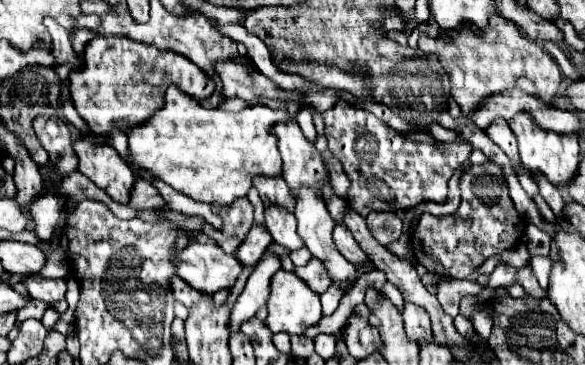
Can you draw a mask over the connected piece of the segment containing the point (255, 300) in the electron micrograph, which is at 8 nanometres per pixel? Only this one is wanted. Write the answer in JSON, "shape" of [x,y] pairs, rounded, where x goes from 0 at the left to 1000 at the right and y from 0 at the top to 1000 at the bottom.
{"shape":[[[451,690],[444,718],[438,723],[431,756],[424,762],[417,800],[407,811],[407,822],[397,844],[397,866],[393,866],[397,915],[410,904],[410,888],[417,877],[427,877],[441,855],[441,844],[455,833],[455,822],[462,811],[462,762],[472,740],[479,740],[479,707],[465,690]]]}

